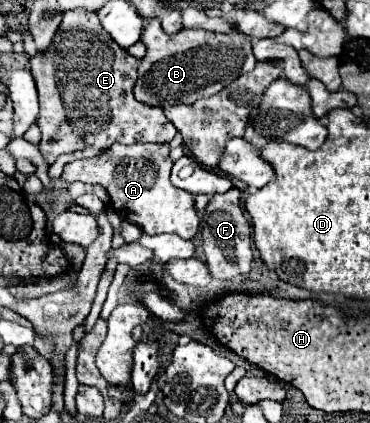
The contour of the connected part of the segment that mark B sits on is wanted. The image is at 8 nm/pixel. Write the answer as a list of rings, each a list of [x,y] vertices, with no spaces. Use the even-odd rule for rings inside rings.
[[[148,21],[142,29],[140,43],[146,45],[146,55],[138,65],[138,79],[134,85],[134,97],[150,107],[186,103],[192,105],[202,97],[212,97],[220,93],[226,85],[234,81],[234,75],[248,73],[254,69],[256,59],[252,55],[252,37],[242,37],[240,33],[210,33],[202,29],[182,29],[174,35],[166,35],[160,21]]]

